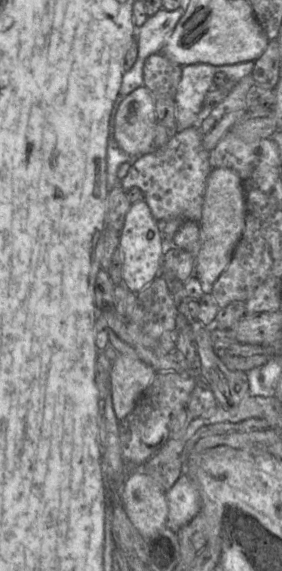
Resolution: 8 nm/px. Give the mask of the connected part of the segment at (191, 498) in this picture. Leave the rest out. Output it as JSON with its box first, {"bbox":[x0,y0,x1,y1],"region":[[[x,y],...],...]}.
{"bbox":[166,474,201,532],"region":[[[182,474],[173,487],[166,491],[168,504],[167,526],[174,532],[187,525],[201,510],[200,493],[190,476]]]}

